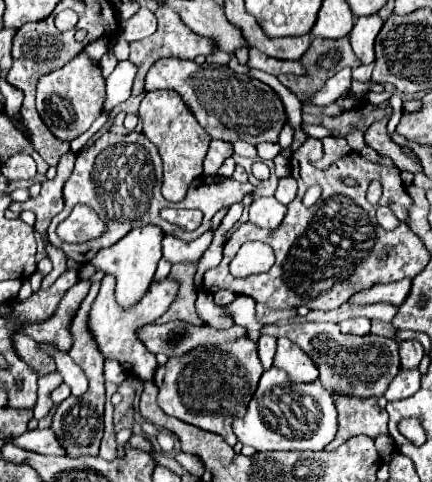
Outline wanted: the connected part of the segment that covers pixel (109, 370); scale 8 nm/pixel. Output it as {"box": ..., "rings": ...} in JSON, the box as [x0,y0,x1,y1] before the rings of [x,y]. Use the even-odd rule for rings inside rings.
{"box":[105,360,125,384],"rings":[[[105,360],[105,380],[113,382],[113,384],[121,384],[125,380],[125,370],[119,366],[119,362],[113,360]]]}

